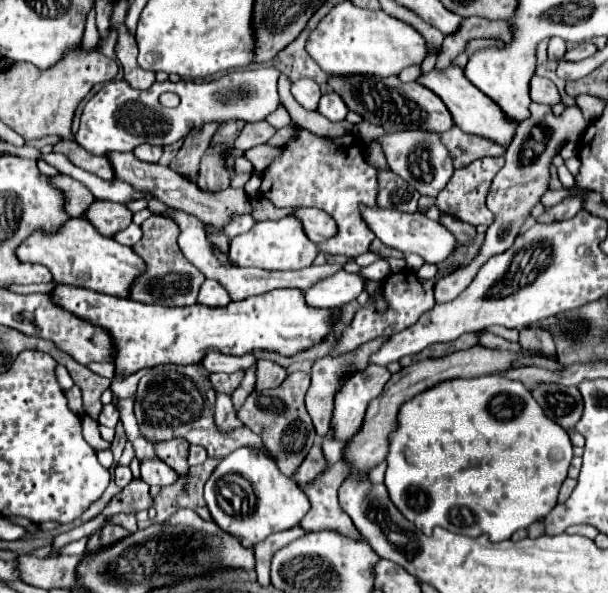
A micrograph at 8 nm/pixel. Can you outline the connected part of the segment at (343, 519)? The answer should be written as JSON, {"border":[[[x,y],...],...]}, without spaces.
{"border":[[[339,461],[327,473],[319,475],[313,483],[303,487],[311,501],[311,509],[305,515],[305,519],[301,521],[301,527],[305,531],[331,529],[353,541],[363,537],[355,529],[349,515],[345,515],[345,511],[339,507],[339,501],[337,501],[337,489],[345,481],[345,475],[349,475],[349,471],[351,471],[351,463]]]}

